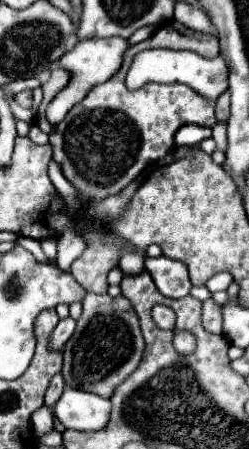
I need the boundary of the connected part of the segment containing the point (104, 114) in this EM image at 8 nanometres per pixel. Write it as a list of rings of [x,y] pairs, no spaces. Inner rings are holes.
[[[169,21],[153,37],[129,47],[123,55],[121,69],[109,81],[95,85],[89,91],[89,95],[81,103],[77,103],[59,125],[51,125],[47,121],[45,109],[53,101],[53,97],[65,87],[65,83],[69,81],[69,73],[61,67],[55,67],[51,79],[43,85],[45,95],[39,105],[37,123],[43,131],[47,131],[53,147],[53,159],[61,165],[63,175],[71,179],[71,183],[79,187],[83,195],[89,195],[91,201],[121,193],[149,163],[163,159],[173,149],[173,135],[181,125],[185,123],[195,123],[203,127],[215,125],[215,101],[199,95],[187,85],[147,83],[137,91],[129,91],[125,87],[125,75],[133,61],[133,55],[137,55],[143,49],[155,49],[155,47],[187,49],[203,57],[219,55],[217,37],[191,31],[189,27],[183,27],[183,23],[179,21]],[[65,151],[89,151],[89,181],[87,181],[87,171],[83,167],[85,153],[79,153],[77,159],[73,153]]]

